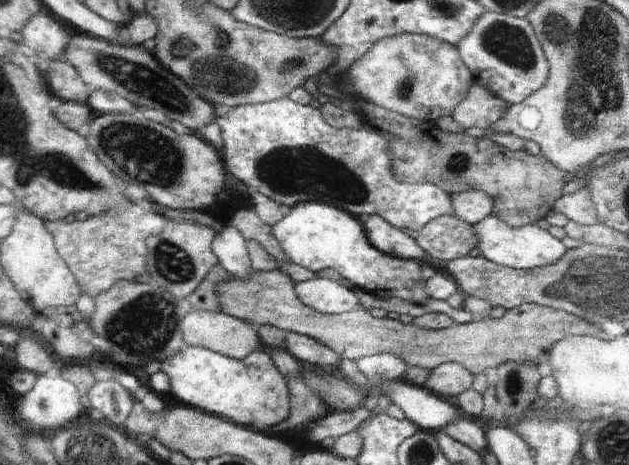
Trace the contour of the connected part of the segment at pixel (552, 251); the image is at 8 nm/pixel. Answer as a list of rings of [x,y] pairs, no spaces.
[[[490,215],[473,226],[478,235],[477,247],[481,251],[481,256],[514,269],[527,270],[554,263],[567,250],[562,241],[556,239],[544,224],[532,222],[514,227],[500,218]]]

